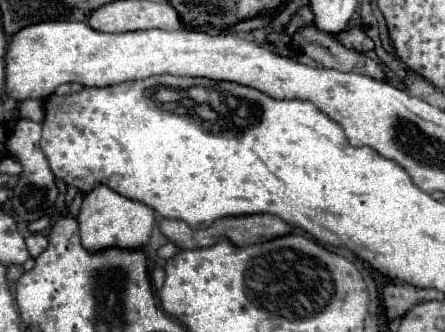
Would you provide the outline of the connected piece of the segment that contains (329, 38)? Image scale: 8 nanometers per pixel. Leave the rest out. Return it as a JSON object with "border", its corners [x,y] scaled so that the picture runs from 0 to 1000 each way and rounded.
{"border":[[[685,81],[667,93],[658,111],[658,130],[694,166],[703,184],[735,208],[757,208],[757,214],[789,214],[789,220],[811,220],[852,244],[870,244],[865,214],[852,190],[829,178],[816,160],[798,160],[775,148],[757,117],[739,99],[726,99],[708,81]]]}

